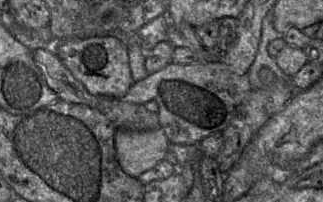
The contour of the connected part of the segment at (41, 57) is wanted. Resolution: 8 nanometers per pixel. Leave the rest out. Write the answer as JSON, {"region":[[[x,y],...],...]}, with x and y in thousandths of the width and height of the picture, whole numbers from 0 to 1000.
{"region":[[[167,228],[105,248],[102,287],[133,351],[146,421],[176,465],[183,495],[260,515],[300,540],[316,475],[272,455],[245,411],[180,282]]]}

